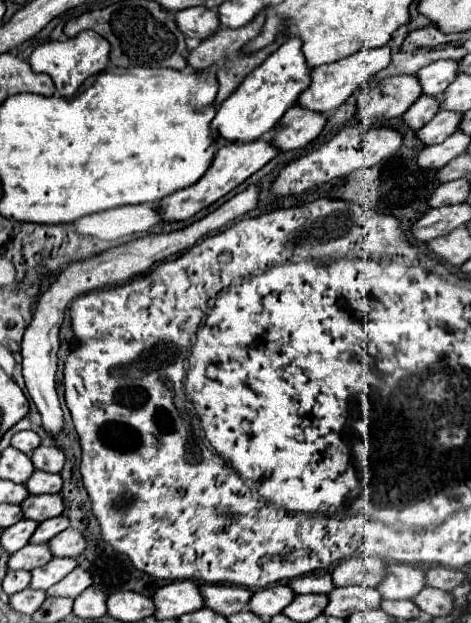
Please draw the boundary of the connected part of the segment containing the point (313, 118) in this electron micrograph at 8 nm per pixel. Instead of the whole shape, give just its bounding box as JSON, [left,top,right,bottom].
[272,105,326,151]

